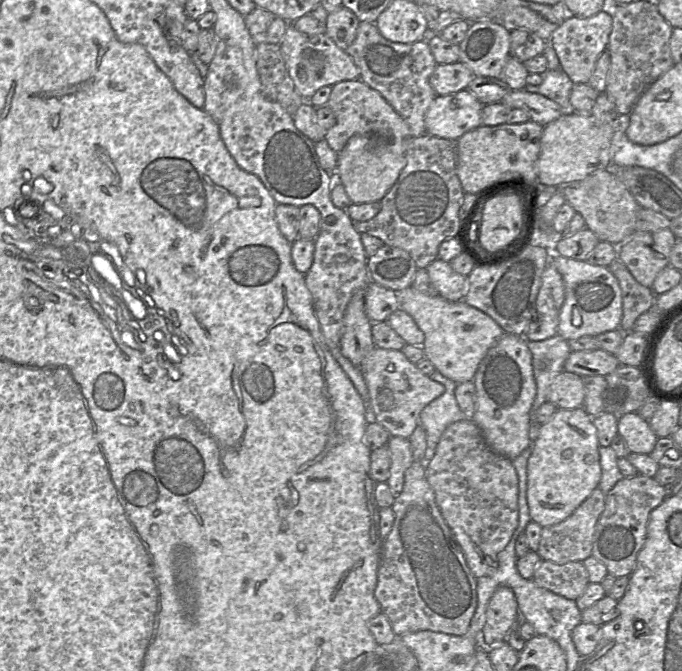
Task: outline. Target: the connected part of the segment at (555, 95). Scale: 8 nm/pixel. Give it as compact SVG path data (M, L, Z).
M547 70L543 74L541 84L526 85L524 90L529 93L543 95L558 103L564 111L572 111L570 104L570 93L574 84L561 70Z

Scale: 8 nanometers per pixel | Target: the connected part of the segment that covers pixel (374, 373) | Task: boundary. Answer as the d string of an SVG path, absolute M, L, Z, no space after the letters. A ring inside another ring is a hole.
M373 347L360 371L369 394L369 420L381 425L391 437L408 439L419 424L422 409L444 391L443 385L422 374L400 350Z

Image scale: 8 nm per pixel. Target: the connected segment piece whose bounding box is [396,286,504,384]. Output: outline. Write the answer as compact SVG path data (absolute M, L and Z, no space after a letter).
M409 286L396 292L398 307L408 313L424 334L424 356L433 364L445 378L456 384L472 381L481 361L485 358L488 350L504 334L500 325L484 312L467 305L464 301L450 302L440 296L428 296Z

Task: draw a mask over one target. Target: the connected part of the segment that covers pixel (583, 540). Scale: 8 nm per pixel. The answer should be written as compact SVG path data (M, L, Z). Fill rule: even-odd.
M596 487L568 518L558 524L543 527L537 550L540 558L556 564L565 564L571 561L583 562L590 557L592 555L595 527L605 507L605 495Z

